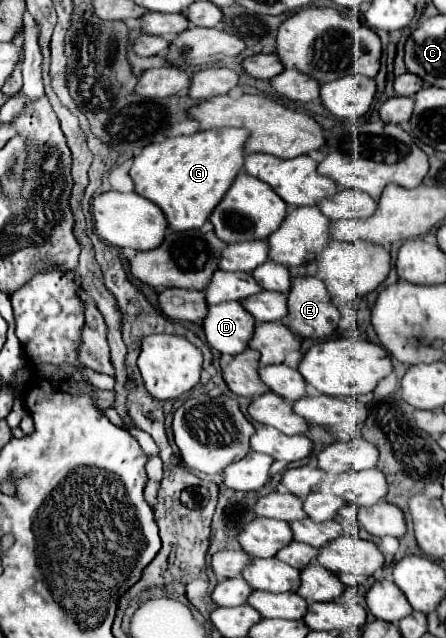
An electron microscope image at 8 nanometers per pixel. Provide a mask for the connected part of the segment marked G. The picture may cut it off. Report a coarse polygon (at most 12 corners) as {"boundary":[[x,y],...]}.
{"boundary":[[248,132],[150,144],[134,192],[174,232],[200,228],[244,164]]}

